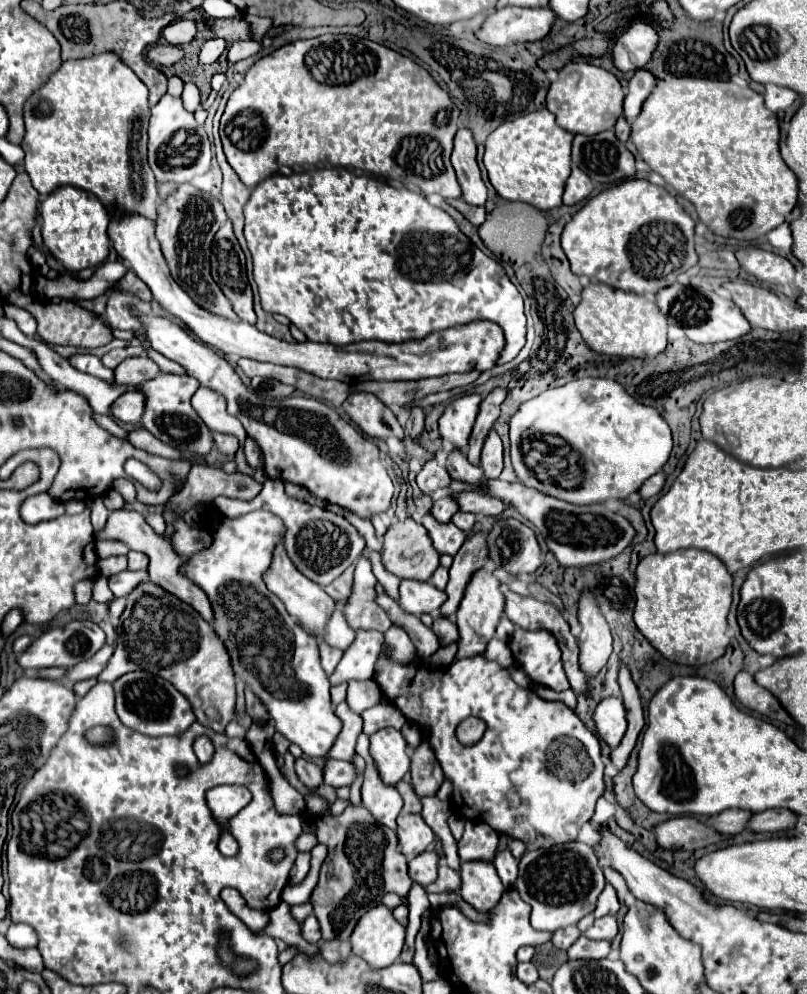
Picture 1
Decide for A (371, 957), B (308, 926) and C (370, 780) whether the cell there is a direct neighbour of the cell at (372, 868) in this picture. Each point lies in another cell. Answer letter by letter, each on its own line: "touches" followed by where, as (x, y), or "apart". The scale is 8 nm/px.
A: touches (360, 916)
B: touches (318, 923)
C: touches (376, 819)

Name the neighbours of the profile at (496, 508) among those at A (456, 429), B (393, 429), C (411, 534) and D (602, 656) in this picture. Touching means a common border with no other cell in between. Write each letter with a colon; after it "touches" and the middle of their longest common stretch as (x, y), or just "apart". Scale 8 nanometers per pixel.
A: apart
B: apart
C: apart
D: apart

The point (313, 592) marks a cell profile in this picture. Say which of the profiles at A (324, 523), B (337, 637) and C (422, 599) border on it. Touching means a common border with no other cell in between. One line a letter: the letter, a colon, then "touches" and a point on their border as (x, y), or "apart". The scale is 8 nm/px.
A: touches (298, 569)
B: touches (327, 623)
C: apart

